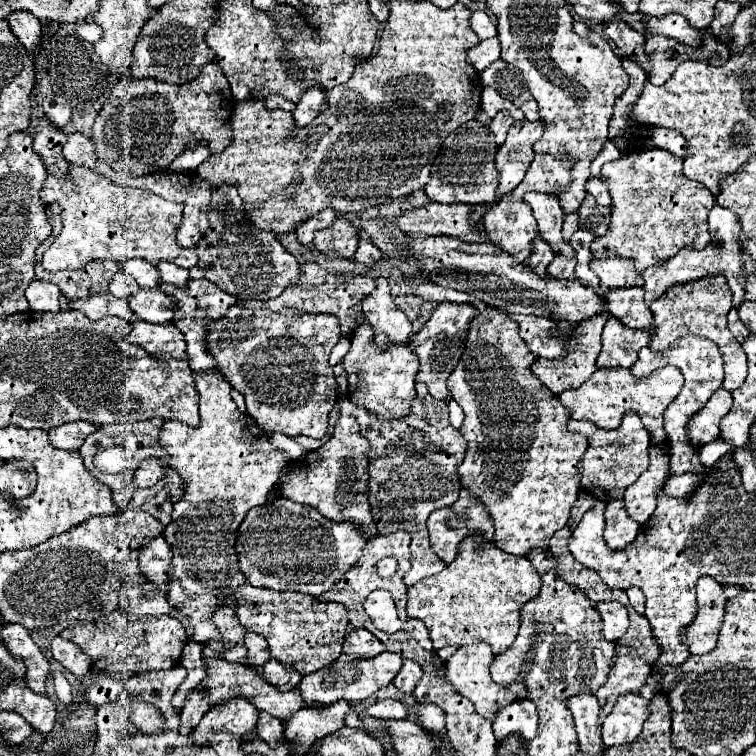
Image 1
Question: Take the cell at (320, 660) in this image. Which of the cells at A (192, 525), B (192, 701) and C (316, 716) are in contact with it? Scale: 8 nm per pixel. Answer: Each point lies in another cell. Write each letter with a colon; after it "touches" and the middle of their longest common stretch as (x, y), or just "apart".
A: touches (232, 593)
B: apart
C: apart

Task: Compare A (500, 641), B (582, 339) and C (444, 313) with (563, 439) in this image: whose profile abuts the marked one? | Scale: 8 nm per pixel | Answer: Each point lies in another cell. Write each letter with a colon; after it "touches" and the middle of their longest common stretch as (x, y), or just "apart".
A: touches (506, 551)
B: touches (539, 379)
C: touches (460, 357)

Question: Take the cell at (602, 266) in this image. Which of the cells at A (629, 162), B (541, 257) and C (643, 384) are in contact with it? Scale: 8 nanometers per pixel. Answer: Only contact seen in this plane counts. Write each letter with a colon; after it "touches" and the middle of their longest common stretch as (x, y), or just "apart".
A: touches (622, 256)
B: apart
C: apart

